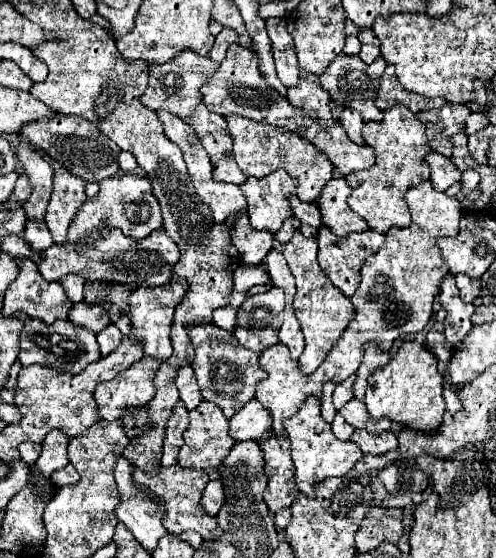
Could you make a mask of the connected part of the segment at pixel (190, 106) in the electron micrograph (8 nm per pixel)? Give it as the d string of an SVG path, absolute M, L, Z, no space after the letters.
M182 51L182 55L176 55L174 59L162 63L162 65L150 65L150 81L146 91L142 93L142 103L150 109L166 109L168 113L180 117L184 123L192 125L200 143L204 145L206 153L212 159L212 167L214 167L214 179L216 181L224 181L224 183L234 183L240 185L246 181L244 173L236 167L234 157L232 157L232 139L226 131L226 121L208 111L206 105L202 103L202 95L200 95L200 87L204 83L208 83L210 75L214 75L214 71L218 69L218 63L212 61L210 57L200 57L194 55L194 51Z

